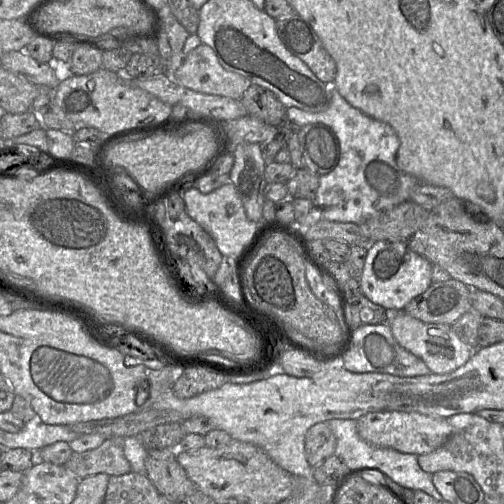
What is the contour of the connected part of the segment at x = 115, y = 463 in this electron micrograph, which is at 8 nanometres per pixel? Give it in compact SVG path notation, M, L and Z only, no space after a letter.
M111 437L95 449L73 452L65 464L66 469L79 480L99 473L120 476L131 472L131 464L124 454L123 438Z

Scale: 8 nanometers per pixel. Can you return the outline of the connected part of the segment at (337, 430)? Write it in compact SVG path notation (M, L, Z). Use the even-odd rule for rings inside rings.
M332 419L328 421L328 425L336 437L334 455L346 464L349 471L369 469L378 474L383 473L403 487L413 491L423 491L433 497L436 501L444 500L433 484L433 474L429 474L421 469L418 464L417 455L401 453L391 448L376 447L368 444L358 434L357 420Z

